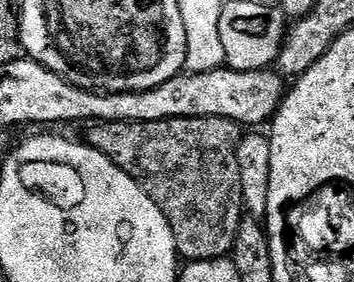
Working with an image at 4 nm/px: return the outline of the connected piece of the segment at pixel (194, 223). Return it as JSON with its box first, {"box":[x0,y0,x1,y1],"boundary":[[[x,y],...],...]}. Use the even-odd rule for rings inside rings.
{"box":[85,116,245,262],"boundary":[[[175,116],[171,120],[158,120],[157,122],[141,122],[140,124],[126,124],[125,122],[99,122],[91,128],[85,136],[85,142],[90,148],[95,148],[101,154],[105,154],[105,158],[112,160],[121,171],[129,174],[129,178],[133,178],[143,187],[143,193],[151,199],[161,210],[161,214],[165,214],[165,218],[169,222],[169,226],[173,230],[173,238],[175,239],[175,251],[184,261],[194,262],[196,260],[222,260],[230,257],[233,246],[237,242],[237,230],[241,226],[245,209],[243,207],[243,195],[241,194],[241,166],[237,166],[237,146],[239,141],[243,139],[245,132],[240,125],[235,124],[229,118],[205,118],[199,116]]]}

